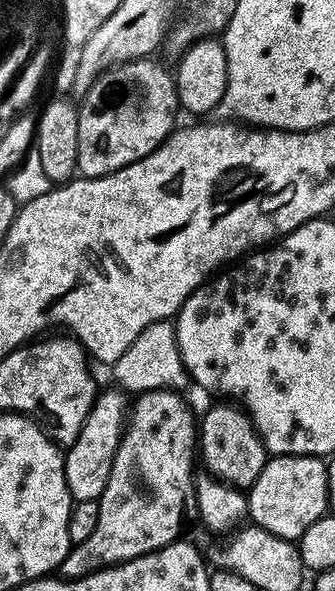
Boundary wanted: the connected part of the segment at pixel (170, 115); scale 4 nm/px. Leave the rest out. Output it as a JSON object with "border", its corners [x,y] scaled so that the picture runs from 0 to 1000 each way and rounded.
{"border":[[[409,100],[331,113],[287,137],[242,168],[236,181],[236,296],[254,303],[299,303],[373,286],[412,269],[460,259],[525,220],[522,193],[537,193],[528,134],[475,107]]]}

